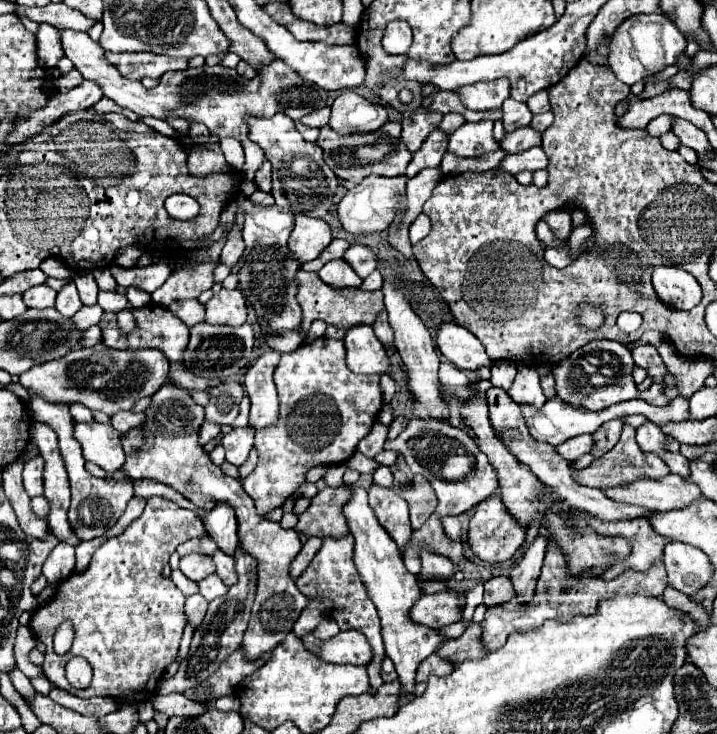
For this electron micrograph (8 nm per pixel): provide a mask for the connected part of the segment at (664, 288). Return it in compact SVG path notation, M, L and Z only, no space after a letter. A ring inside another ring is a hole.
M657 266L653 270L657 296L671 308L691 310L701 302L701 286L689 272L675 266Z

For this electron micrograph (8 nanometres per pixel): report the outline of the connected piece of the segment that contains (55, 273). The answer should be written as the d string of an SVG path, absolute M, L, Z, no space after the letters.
M47 258L39 268L45 270L45 274L49 278L71 278L73 276L71 268L63 260L59 260L59 258Z

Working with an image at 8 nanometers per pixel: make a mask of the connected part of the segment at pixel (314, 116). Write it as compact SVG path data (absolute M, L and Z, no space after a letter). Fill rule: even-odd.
M325 106L323 110L317 110L317 112L311 112L307 116L301 118L301 122L305 124L305 126L309 126L311 128L321 128L327 124L330 120L331 108L329 106Z

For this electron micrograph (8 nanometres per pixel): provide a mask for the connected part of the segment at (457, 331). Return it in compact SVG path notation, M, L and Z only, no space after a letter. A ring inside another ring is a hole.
M443 322L437 328L437 348L459 370L475 370L477 366L491 364L483 344L455 322Z

